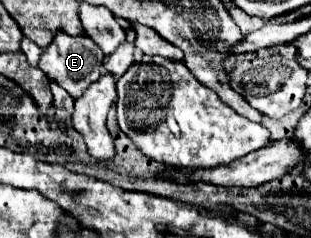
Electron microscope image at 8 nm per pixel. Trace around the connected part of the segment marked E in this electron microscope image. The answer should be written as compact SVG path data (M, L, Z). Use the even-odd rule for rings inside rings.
M56 31L52 43L42 51L38 67L46 71L46 75L56 81L60 87L64 87L70 97L78 99L94 81L102 77L102 49L88 37L88 35L66 35L64 31Z

